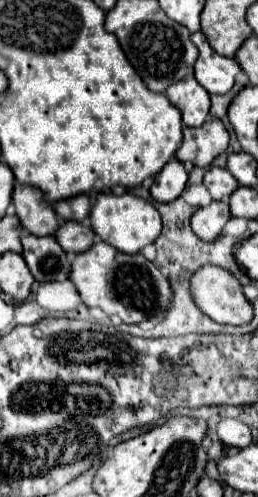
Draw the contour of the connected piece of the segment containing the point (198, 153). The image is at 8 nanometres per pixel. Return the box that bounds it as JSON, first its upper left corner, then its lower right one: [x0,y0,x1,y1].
[176,118,228,166]

